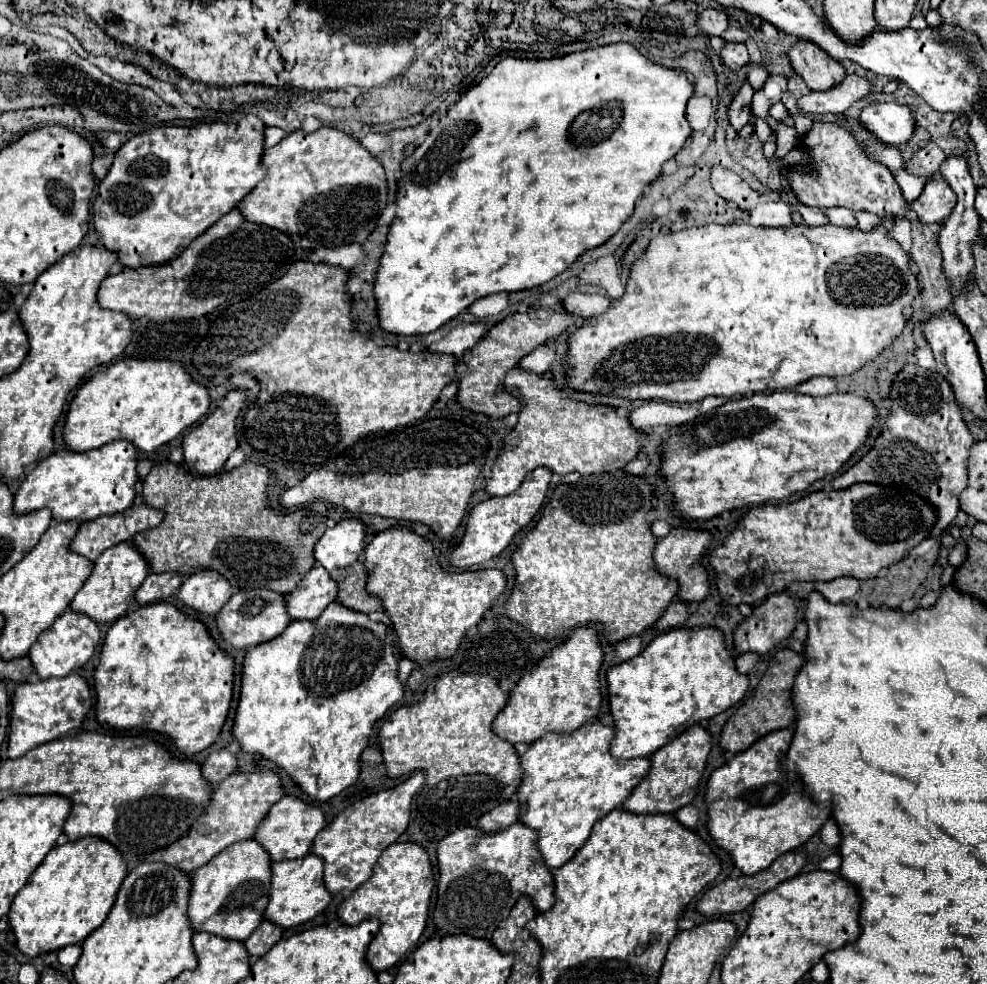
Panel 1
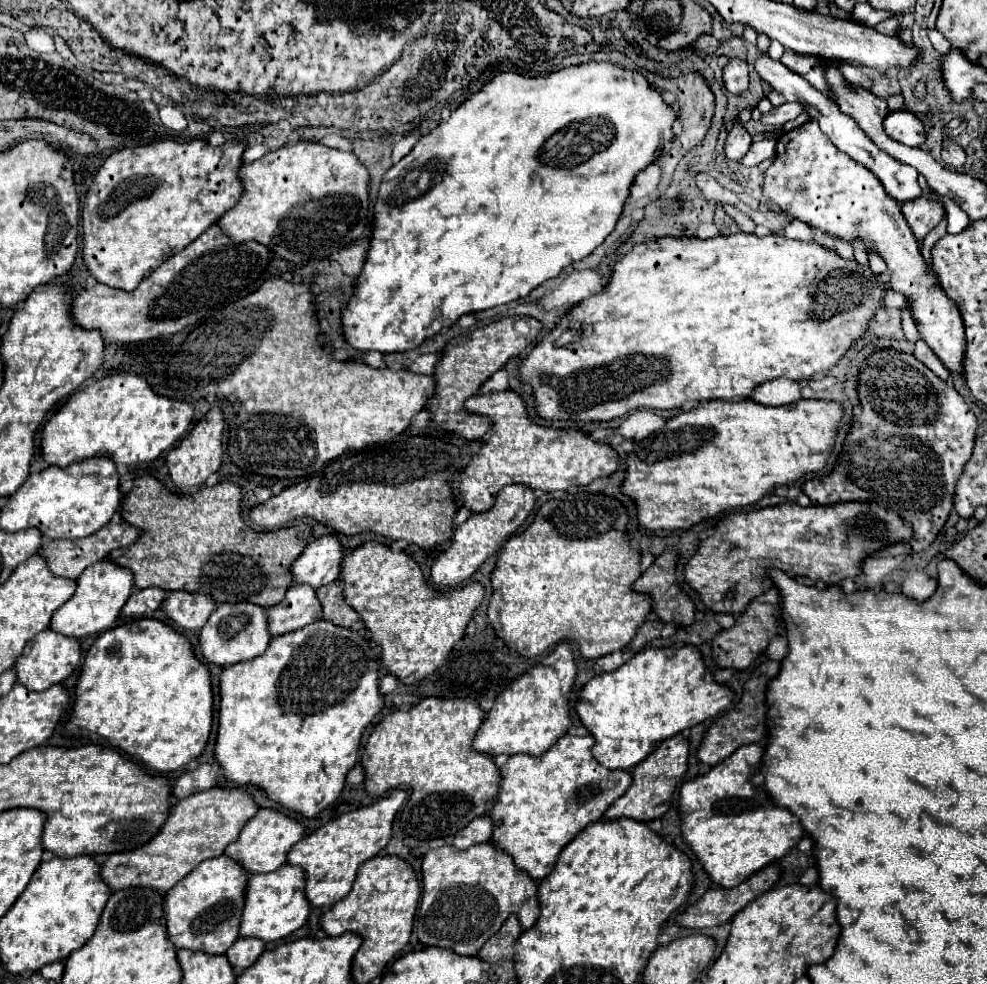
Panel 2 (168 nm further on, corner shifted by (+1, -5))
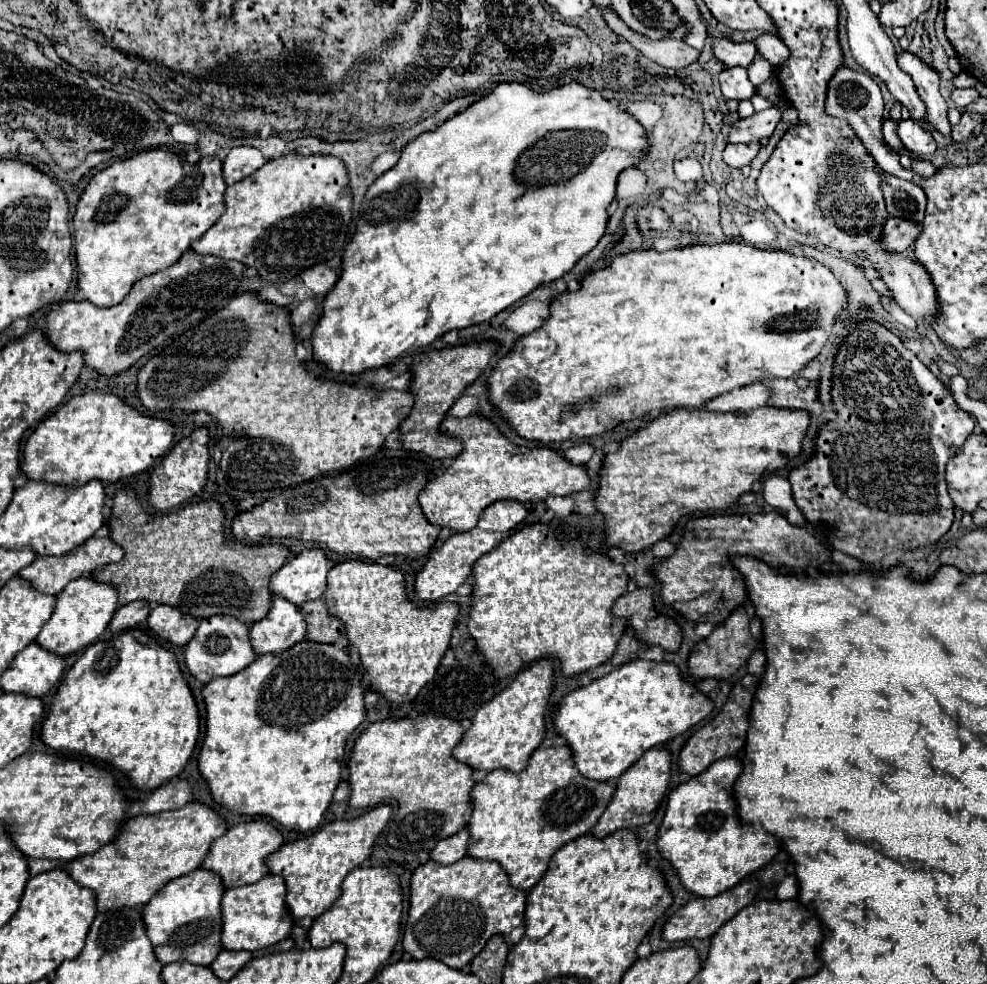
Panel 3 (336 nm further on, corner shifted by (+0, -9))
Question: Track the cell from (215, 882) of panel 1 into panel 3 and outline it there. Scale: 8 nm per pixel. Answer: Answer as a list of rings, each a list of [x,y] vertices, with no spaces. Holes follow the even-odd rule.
[[[195,869],[159,889],[143,907],[145,933],[161,965],[187,961],[193,965],[211,965],[221,951],[221,897],[225,887],[219,877]]]

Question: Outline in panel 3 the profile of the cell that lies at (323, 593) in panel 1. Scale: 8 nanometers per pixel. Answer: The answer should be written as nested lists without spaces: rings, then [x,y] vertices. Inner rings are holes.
[[[273,597],[265,619],[251,625],[249,639],[257,655],[277,655],[305,639],[305,619],[299,607]]]

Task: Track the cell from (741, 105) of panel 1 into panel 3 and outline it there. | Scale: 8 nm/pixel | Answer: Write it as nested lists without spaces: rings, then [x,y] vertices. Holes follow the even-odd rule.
[[[755,141],[755,143],[727,145],[725,151],[723,151],[723,161],[729,167],[741,169],[741,167],[745,167],[745,165],[749,165],[753,161],[753,157],[759,153],[759,149],[761,149],[761,143],[759,141]]]

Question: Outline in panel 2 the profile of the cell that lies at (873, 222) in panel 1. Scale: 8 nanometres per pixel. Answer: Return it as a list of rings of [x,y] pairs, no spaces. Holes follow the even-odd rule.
[[[868,249],[867,252],[870,268],[872,269],[872,271],[874,271],[876,275],[888,275],[888,268],[882,257],[872,249]]]

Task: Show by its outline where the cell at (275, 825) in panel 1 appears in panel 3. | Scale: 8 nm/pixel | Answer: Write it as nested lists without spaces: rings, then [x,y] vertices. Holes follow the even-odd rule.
[[[265,821],[237,823],[231,829],[227,829],[225,835],[221,835],[219,839],[215,839],[211,843],[209,853],[207,853],[205,861],[201,863],[201,869],[217,873],[221,877],[221,883],[225,889],[257,883],[261,877],[267,875],[265,857],[271,855],[273,851],[277,851],[281,843],[283,843],[283,837],[271,823],[265,823]]]

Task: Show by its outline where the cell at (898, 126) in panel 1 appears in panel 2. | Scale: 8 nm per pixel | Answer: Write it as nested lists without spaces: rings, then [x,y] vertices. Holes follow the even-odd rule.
[[[890,111],[884,117],[884,131],[890,139],[904,143],[908,147],[920,147],[926,141],[926,127],[924,123],[910,111]]]

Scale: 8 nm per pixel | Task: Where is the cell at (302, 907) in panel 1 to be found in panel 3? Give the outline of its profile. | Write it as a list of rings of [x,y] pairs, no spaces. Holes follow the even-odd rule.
[[[265,875],[261,881],[227,889],[221,899],[221,947],[229,951],[255,951],[279,943],[291,931],[293,919],[285,907],[285,881],[275,875]]]

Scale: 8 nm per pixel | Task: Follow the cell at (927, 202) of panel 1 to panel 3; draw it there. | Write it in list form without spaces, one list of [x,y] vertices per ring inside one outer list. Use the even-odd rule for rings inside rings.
[[[889,217],[881,227],[881,245],[885,245],[889,253],[903,253],[915,243],[919,233],[921,229],[917,225],[899,217]]]

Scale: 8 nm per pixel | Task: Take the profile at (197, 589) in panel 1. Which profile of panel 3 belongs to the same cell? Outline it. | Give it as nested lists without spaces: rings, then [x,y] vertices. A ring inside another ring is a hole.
[[[155,605],[147,617],[147,627],[161,637],[163,641],[183,647],[189,643],[197,629],[199,621],[195,617],[189,617],[169,605]]]

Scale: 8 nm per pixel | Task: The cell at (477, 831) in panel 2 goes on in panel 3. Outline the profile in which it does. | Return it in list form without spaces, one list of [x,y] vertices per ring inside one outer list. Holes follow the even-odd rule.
[[[461,829],[459,833],[455,833],[453,837],[441,839],[435,849],[431,851],[431,859],[441,863],[441,865],[451,865],[459,859],[465,857],[467,851],[467,843],[469,843],[469,831]]]

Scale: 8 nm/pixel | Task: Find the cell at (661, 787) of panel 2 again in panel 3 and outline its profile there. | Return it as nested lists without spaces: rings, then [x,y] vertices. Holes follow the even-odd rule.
[[[663,747],[649,749],[619,777],[619,783],[615,787],[615,793],[613,793],[607,809],[599,817],[597,825],[593,825],[593,829],[591,829],[593,837],[597,835],[599,839],[603,839],[605,835],[609,835],[617,829],[641,827],[653,819],[655,809],[657,809],[659,801],[663,799],[667,785],[669,785],[669,757],[671,757],[669,751]]]

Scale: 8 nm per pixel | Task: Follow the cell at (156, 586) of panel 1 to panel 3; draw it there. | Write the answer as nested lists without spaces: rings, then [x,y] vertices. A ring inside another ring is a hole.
[[[133,601],[129,605],[123,605],[115,611],[115,617],[111,619],[109,623],[109,629],[115,631],[115,633],[121,633],[121,631],[129,631],[129,629],[137,629],[141,623],[147,621],[147,615],[149,615],[149,609],[151,605],[145,603],[145,601]]]

